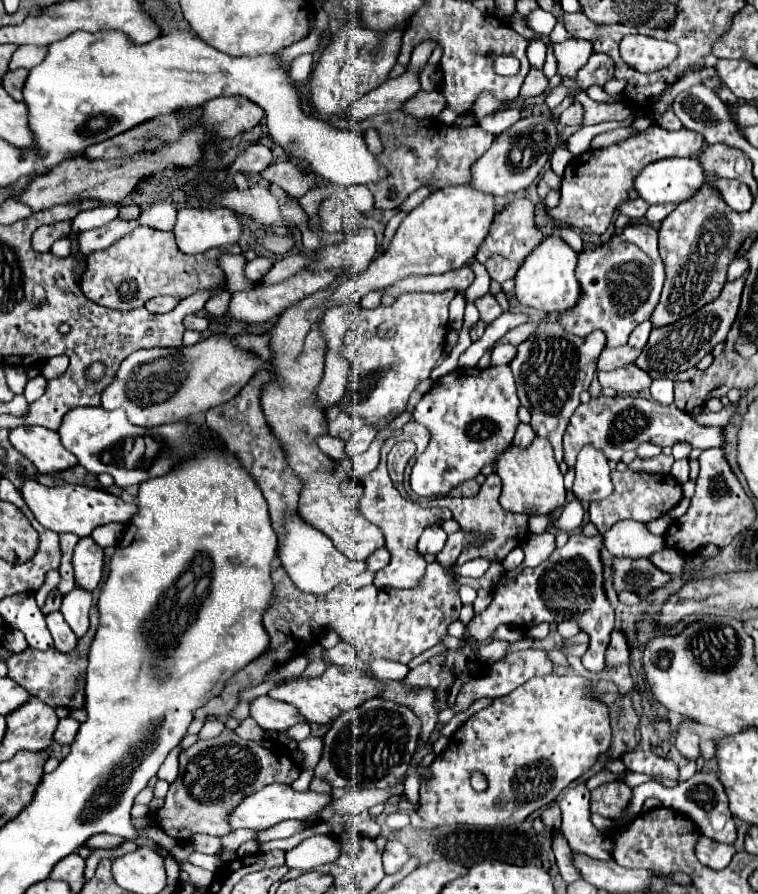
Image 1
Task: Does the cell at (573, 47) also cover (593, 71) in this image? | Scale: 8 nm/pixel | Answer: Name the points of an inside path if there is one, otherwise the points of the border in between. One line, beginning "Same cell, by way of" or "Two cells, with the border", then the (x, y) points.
Two cells, with the border (576, 78), (577, 73), (580, 71), (580, 68), (586, 65), (586, 62), (588, 62), (590, 56), (593, 53)

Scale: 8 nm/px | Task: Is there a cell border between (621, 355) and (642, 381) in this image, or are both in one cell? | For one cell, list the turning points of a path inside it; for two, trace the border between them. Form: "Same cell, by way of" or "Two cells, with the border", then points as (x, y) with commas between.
Two cells, with the border (597, 371), (615, 370), (618, 368), (622, 368), (622, 366), (627, 366), (628, 364), (634, 363)

